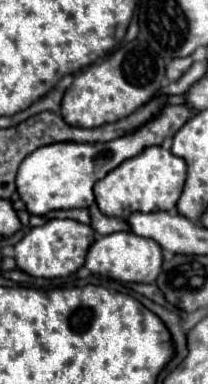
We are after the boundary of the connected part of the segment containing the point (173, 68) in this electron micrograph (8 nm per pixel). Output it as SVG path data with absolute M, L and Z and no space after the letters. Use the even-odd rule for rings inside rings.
M178 57L178 59L172 59L166 67L166 77L170 81L176 81L182 77L184 71L188 71L188 67L192 65L192 57Z

